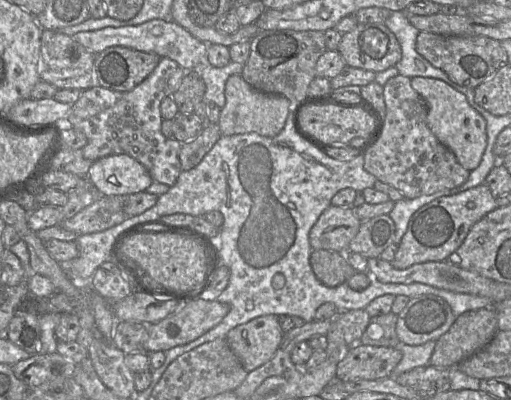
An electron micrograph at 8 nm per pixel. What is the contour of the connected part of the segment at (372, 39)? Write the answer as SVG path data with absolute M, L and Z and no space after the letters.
M358 23L352 30L342 34L338 52L347 66L374 71L384 71L402 57L402 49L394 33L384 23Z

